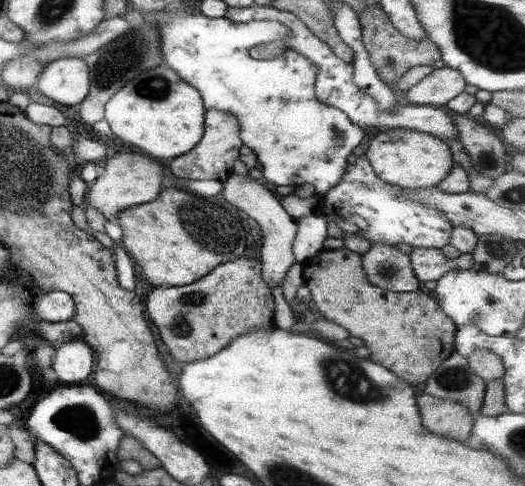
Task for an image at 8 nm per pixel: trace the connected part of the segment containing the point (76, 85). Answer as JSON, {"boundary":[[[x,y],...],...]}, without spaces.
{"boundary":[[[59,58],[39,73],[37,89],[61,105],[78,105],[89,91],[89,72],[81,58]]]}

